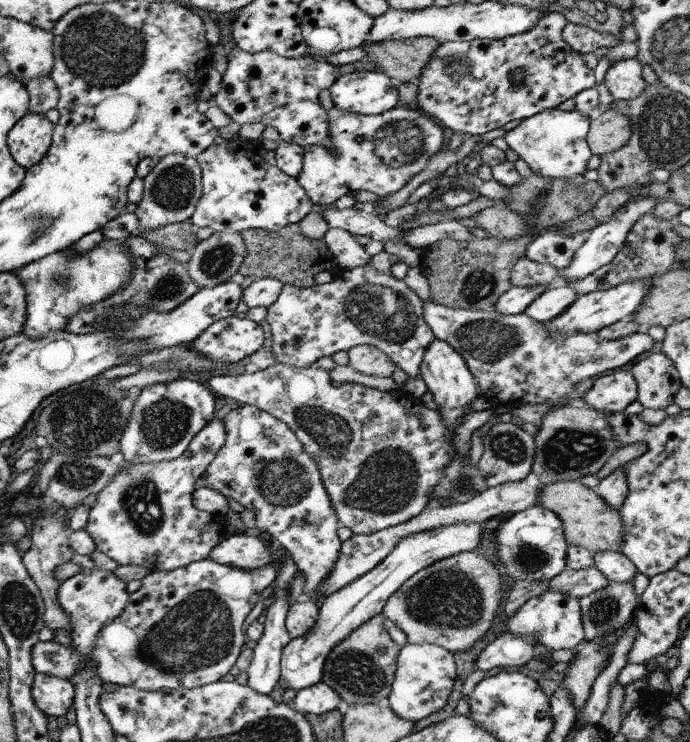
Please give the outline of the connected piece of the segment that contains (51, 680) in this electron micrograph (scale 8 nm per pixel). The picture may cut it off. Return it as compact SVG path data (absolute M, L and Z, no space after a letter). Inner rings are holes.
M36 673L31 682L31 700L45 716L63 716L73 702L73 686L65 679Z

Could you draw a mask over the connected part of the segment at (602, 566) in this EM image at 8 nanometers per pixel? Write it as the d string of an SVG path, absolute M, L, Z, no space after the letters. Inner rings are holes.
M603 550L593 554L593 565L611 582L631 582L637 574L635 566L619 551Z

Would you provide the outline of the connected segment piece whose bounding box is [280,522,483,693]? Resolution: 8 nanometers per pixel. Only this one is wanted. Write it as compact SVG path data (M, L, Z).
M455 522L451 526L441 526L407 536L397 546L393 546L393 550L369 572L322 599L318 604L318 616L313 626L305 634L290 639L281 650L280 677L286 688L291 688L296 693L302 688L317 684L322 677L325 658L335 644L343 642L343 638L347 638L355 628L381 613L385 601L412 574L437 560L477 548L481 542L481 532L483 523Z

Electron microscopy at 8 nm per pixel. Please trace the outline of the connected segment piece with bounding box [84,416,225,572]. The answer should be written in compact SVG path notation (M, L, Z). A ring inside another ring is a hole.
M213 416L189 441L183 454L175 460L147 464L131 464L127 460L121 460L119 472L111 478L111 482L92 496L95 498L95 504L89 509L84 529L91 536L96 550L103 552L119 566L135 564L151 572L175 570L187 566L190 562L207 559L211 548L222 537L219 532L221 525L216 517L193 506L191 492L194 490L193 482L215 458L224 440L223 420Z

